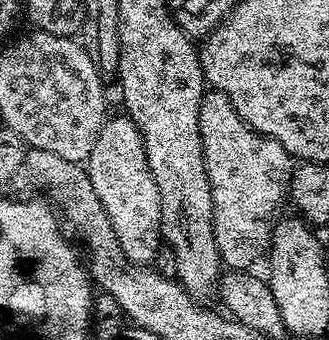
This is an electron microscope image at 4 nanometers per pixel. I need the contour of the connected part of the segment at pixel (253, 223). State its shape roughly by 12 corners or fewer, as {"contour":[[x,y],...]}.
{"contour":[[230,98],[198,110],[221,265],[265,259],[293,157]]}

